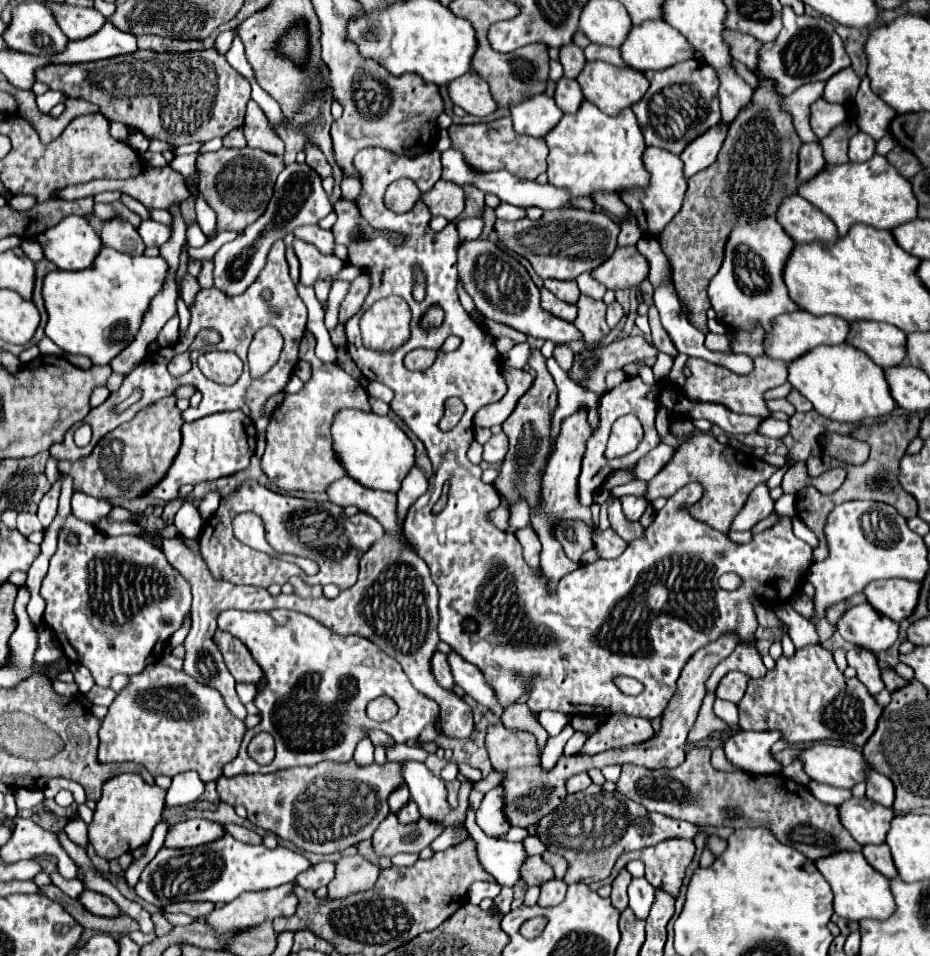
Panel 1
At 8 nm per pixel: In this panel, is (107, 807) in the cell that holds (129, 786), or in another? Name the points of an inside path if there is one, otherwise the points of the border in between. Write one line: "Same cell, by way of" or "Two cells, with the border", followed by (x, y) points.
Same cell, by way of (113, 799)

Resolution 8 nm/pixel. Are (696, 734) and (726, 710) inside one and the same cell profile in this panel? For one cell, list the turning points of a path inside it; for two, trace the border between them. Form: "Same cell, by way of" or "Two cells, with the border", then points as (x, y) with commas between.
Two cells, with the border (716, 698), (715, 702), (713, 703), (714, 714), (717, 717), (719, 717), (719, 719), (722, 719), (728, 726)

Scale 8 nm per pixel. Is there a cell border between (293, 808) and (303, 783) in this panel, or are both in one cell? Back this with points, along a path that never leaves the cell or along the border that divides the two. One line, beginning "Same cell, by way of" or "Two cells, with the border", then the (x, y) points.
Same cell, by way of (288, 798)

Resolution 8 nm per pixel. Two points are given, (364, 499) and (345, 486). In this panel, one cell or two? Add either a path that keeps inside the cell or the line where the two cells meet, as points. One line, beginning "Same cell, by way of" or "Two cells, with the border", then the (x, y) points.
Same cell, by way of (355, 494)

